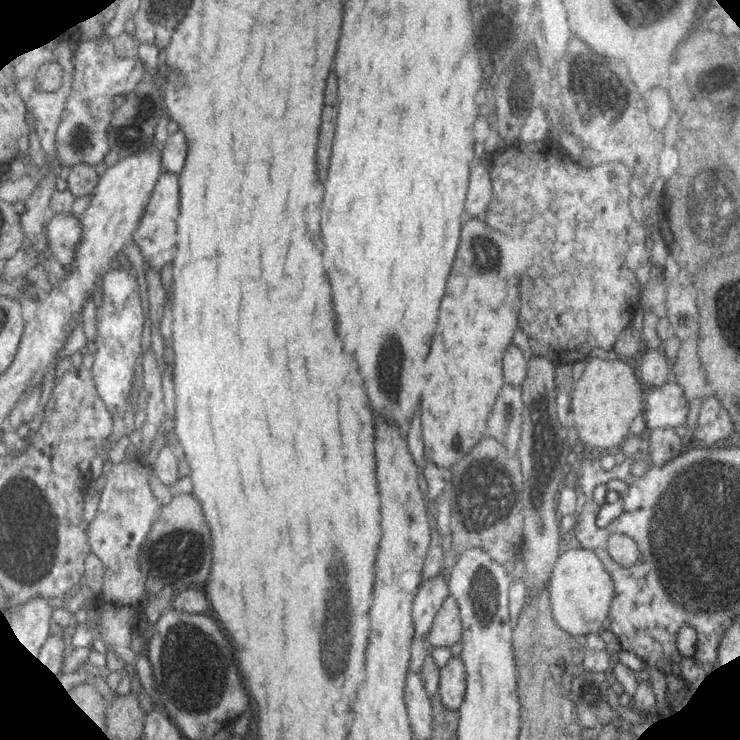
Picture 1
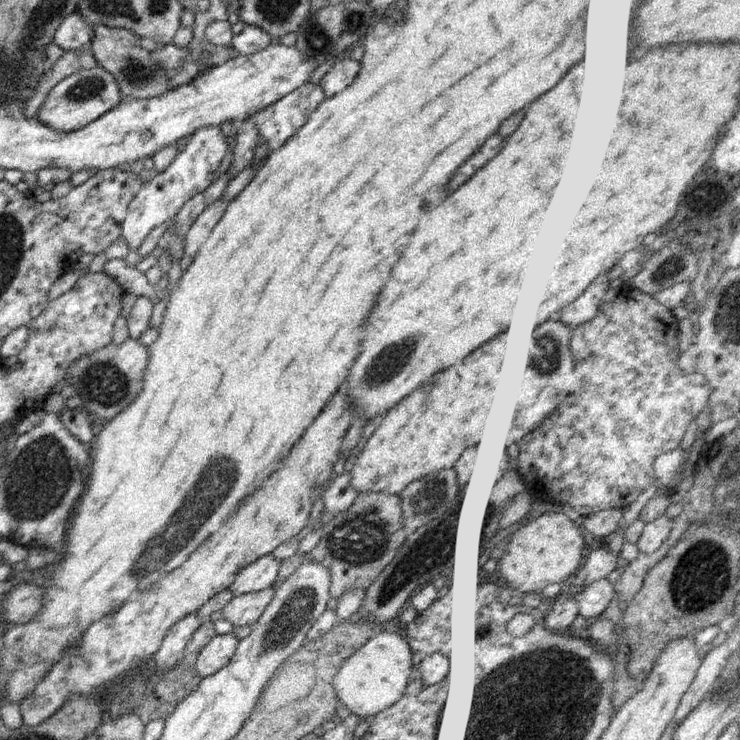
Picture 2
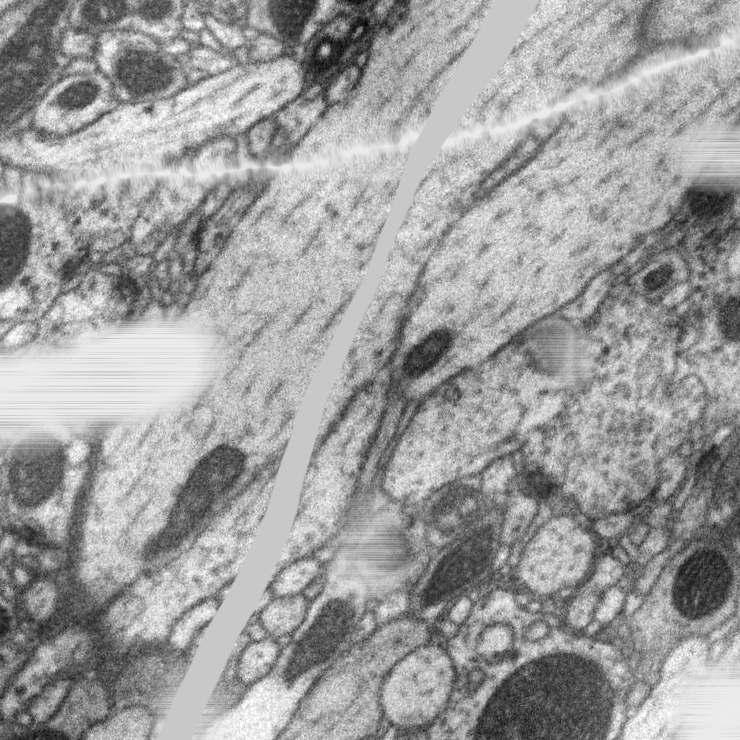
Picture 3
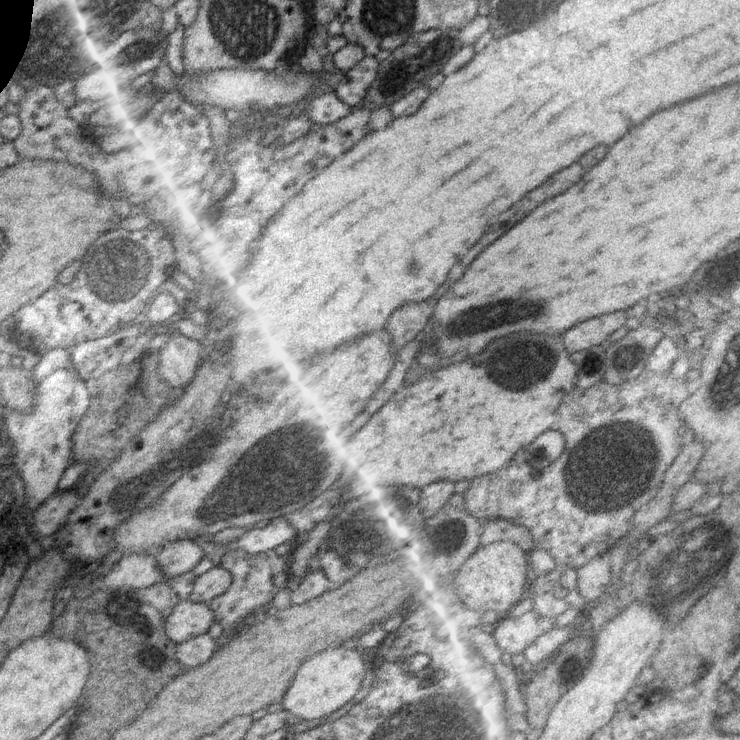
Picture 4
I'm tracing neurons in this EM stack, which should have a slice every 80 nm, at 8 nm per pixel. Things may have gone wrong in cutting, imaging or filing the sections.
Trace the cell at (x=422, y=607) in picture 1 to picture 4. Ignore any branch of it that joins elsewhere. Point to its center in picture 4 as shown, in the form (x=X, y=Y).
(x=259, y=541)

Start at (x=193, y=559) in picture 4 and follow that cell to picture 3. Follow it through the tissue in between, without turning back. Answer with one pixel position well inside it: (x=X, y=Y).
(x=183, y=632)

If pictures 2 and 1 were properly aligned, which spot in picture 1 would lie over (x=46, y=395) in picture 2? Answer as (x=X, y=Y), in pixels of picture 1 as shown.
(x=147, y=596)

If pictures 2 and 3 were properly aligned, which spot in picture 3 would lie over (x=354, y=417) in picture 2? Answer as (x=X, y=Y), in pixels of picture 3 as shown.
(x=380, y=422)

